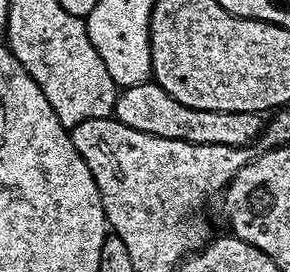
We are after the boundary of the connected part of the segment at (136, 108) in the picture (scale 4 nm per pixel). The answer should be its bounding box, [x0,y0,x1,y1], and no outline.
[113,80,264,147]

